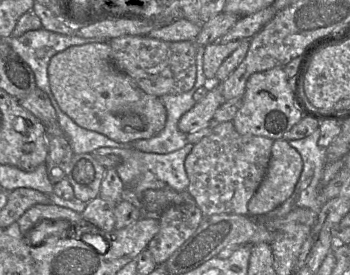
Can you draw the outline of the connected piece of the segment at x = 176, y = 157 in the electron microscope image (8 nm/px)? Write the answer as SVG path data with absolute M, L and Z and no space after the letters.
M187 143L183 148L168 154L146 153L137 149L123 149L114 147L100 147L96 153L100 155L114 154L121 158L121 163L115 168L119 175L123 189L130 188L142 202L142 194L149 189L162 189L170 187L176 191L185 191L189 185L189 179L185 170L184 162L191 152L193 144Z

